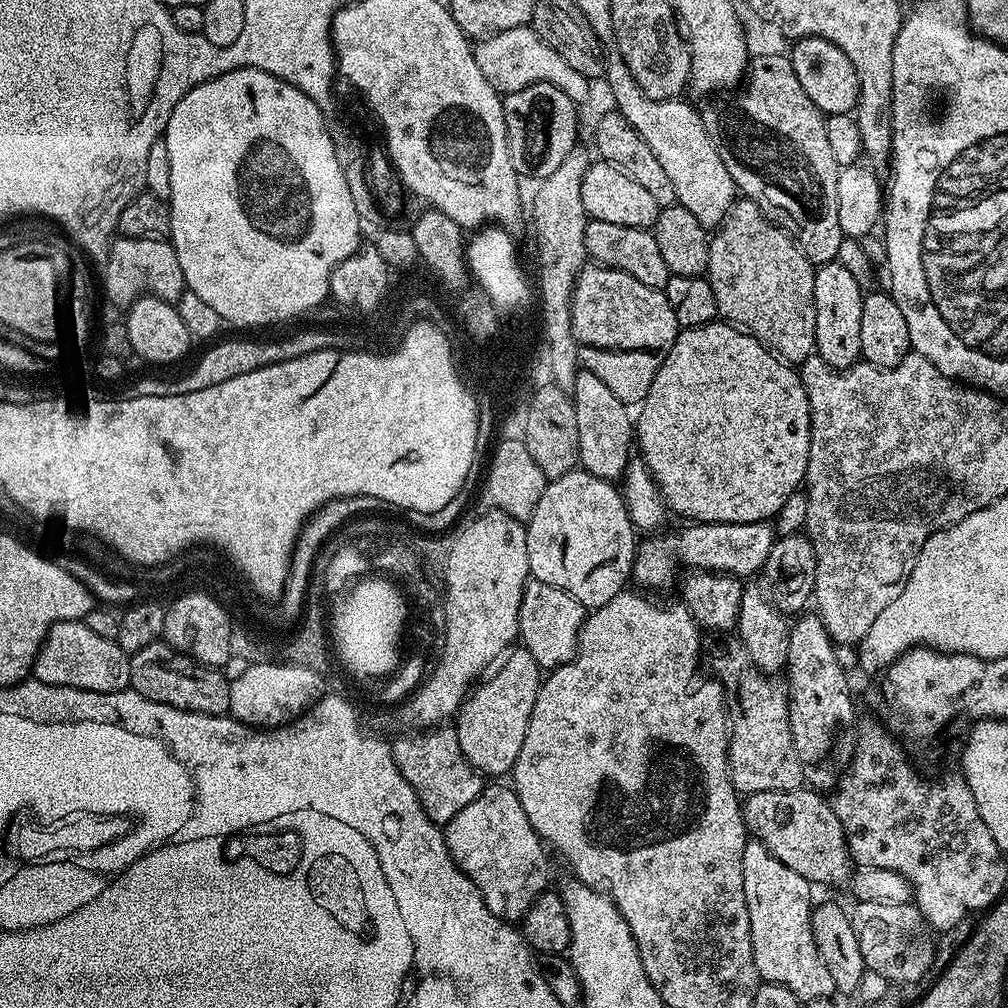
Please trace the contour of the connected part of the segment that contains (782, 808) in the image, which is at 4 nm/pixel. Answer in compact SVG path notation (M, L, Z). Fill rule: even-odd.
M801 786L790 791L758 791L742 804L745 827L763 842L780 862L819 886L844 885L851 879L853 863L845 842L845 832L831 803L819 791Z

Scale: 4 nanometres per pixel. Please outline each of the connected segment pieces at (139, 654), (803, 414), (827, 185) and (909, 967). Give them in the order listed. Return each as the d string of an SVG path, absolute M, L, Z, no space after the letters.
M159 640L144 646L130 656L130 688L142 694L150 702L174 706L178 710L223 716L229 711L230 680L219 669L208 667L175 651L166 642Z
M713 322L693 328L681 328L658 374L654 374L654 382L650 382L646 398L640 401L638 411L640 413L635 413L634 416L634 440L638 445L638 454L640 450L639 459L648 467L648 473L655 480L665 505L671 511L673 508L678 515L685 516L685 521L702 524L771 521L782 510L786 498L794 495L804 484L810 450L810 404L800 381L800 373L793 365L775 356L762 342L758 342L758 338L737 328L735 324Z
M776 52L770 53L769 56L753 55L746 73L747 84L748 89L745 92L737 91L735 94L728 94L723 98L705 99L708 101L705 102L704 108L701 107L699 109L699 113L702 122L706 126L706 134L710 134L710 138L718 150L718 155L722 157L722 162L726 162L726 170L730 170L730 178L734 178L737 189L747 199L753 200L760 207L762 215L772 221L773 224L783 228L795 240L796 245L804 252L804 257L813 266L831 264L839 257L840 247L846 237L842 226L838 226L838 174L840 173L841 166L835 160L833 149L829 145L826 117L823 112L818 110L818 106L814 106L814 102L810 102L810 97L806 94L806 90L802 90L802 85L798 83L798 74L794 74L794 66L787 55L779 56Z
M859 902L856 909L851 909L854 934L858 938L858 950L862 950L862 958L867 971L882 974L889 985L916 984L936 964L936 945L933 929L928 926L928 919L920 913L915 903L909 902L898 906L886 906L886 902Z

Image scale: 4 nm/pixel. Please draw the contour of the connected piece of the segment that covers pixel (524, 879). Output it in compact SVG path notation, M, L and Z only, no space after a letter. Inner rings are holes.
M485 787L470 806L462 806L454 814L443 834L452 861L474 882L490 914L499 920L523 921L530 906L549 887L546 845L530 826L530 818L511 787Z

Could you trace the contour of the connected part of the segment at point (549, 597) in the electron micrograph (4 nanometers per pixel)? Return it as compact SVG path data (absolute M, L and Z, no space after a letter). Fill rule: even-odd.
M529 579L524 586L518 614L519 643L534 658L534 662L540 664L541 669L551 670L562 666L576 655L585 615L586 609L573 596L566 594L566 590Z

